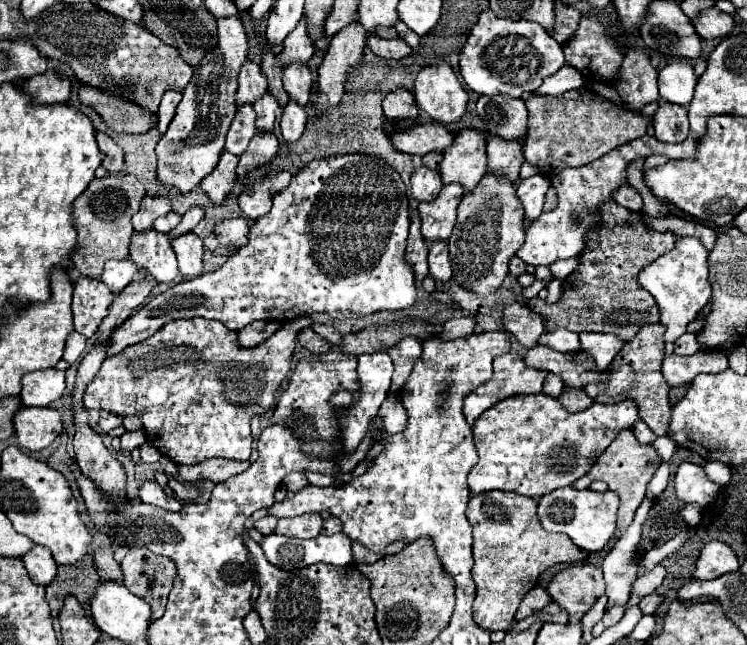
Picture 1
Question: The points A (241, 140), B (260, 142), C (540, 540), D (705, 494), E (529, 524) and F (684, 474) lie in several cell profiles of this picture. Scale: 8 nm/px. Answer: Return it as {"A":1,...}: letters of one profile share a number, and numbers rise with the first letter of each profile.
{"A":1,"B":2,"C":3,"D":4,"E":3,"F":4}

